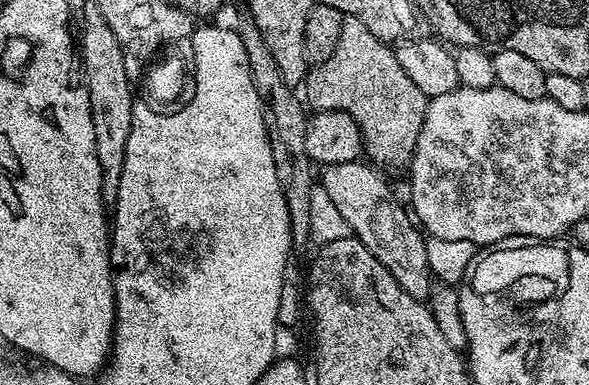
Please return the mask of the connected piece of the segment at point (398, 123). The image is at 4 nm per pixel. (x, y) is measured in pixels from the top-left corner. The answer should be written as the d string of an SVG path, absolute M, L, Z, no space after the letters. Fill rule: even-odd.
M345 16L342 35L338 37L338 46L334 46L334 54L330 54L326 62L309 67L302 85L302 96L309 109L350 114L360 131L363 151L373 165L381 169L407 169L411 165L412 151L416 148L418 134L422 134L422 122L426 118L430 98L422 94L422 90L418 90L418 86L414 86L413 80L407 76L406 70L398 66L395 51L385 41L374 38L374 34L370 34L370 30L366 30L358 18Z

